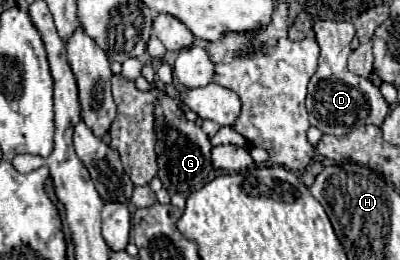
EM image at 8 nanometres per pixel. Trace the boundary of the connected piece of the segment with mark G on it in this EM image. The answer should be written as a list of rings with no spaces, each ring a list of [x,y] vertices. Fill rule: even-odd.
[[[139,77],[135,81],[139,91],[151,91],[151,89],[161,89],[163,95],[155,101],[155,135],[157,135],[157,143],[155,143],[155,153],[157,153],[157,177],[161,179],[163,187],[169,193],[179,193],[183,197],[187,197],[189,193],[193,193],[195,189],[201,189],[213,173],[211,167],[211,143],[209,137],[201,131],[201,127],[197,127],[193,121],[187,121],[183,109],[169,97],[165,95],[165,89],[161,83],[149,83],[143,77]]]

